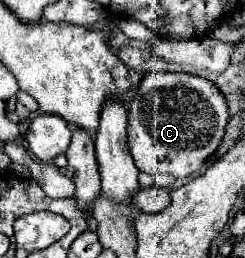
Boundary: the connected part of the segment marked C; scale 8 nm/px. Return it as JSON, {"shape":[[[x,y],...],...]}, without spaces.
{"shape":[[[151,71],[135,87],[129,99],[129,149],[139,171],[147,173],[173,173],[175,179],[187,179],[191,173],[199,171],[205,161],[219,149],[225,127],[229,121],[229,107],[225,95],[215,83],[191,73],[167,73]]]}

